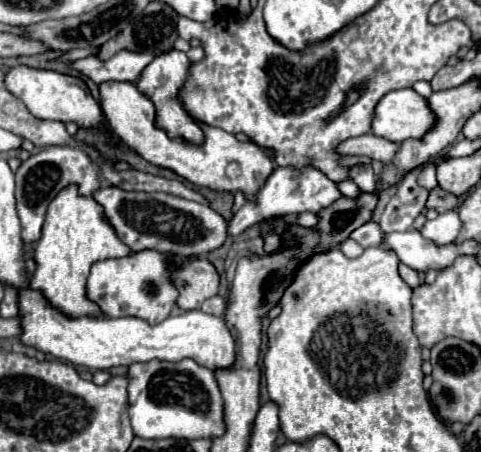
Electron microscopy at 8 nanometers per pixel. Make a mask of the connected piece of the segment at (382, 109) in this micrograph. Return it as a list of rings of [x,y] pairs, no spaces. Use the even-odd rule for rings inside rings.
[[[402,88],[382,96],[374,108],[370,132],[390,142],[402,142],[406,138],[422,138],[432,124],[434,114],[426,98],[412,88]]]

